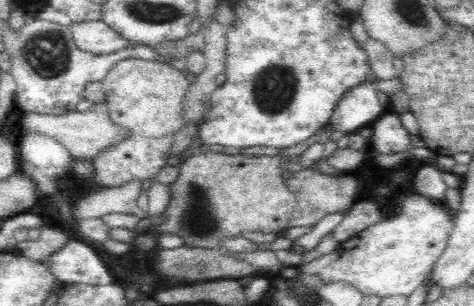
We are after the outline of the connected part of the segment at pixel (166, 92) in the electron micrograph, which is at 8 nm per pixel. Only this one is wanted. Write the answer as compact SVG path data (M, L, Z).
M126 58L118 62L101 82L110 119L131 132L126 140L94 156L96 183L104 188L116 188L134 180L154 181L154 175L167 166L167 154L174 142L174 135L188 124L182 117L182 101L191 83L184 72L172 65L140 58Z

